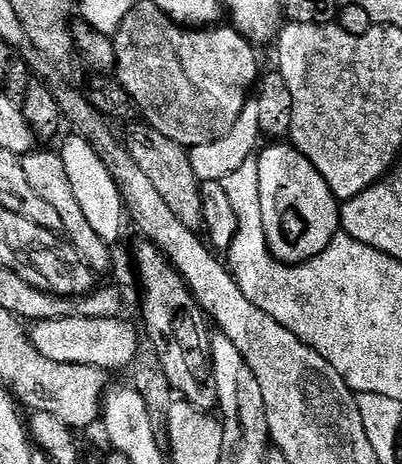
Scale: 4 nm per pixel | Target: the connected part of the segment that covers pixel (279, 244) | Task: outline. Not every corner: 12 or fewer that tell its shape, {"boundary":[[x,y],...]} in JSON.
{"boundary":[[289,143],[256,154],[265,243],[287,265],[339,232],[339,202]]}

